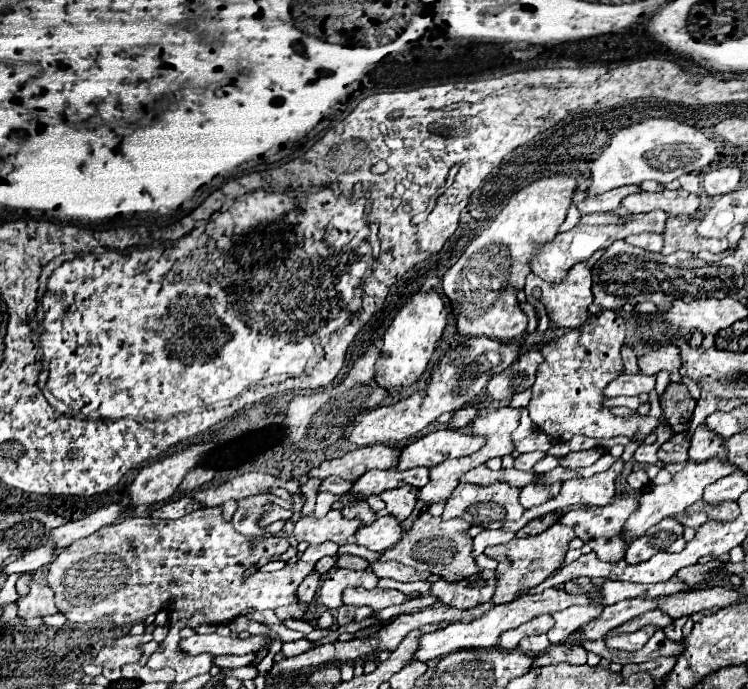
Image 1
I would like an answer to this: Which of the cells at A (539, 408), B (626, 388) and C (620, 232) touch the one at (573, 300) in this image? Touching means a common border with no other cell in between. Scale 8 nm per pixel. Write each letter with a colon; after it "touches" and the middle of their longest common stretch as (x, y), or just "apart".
A: touches (577, 327)
B: apart
C: touches (563, 278)

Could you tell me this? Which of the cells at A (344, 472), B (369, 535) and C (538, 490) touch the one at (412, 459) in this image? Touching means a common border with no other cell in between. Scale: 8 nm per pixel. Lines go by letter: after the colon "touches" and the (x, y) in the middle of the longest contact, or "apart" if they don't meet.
A: touches (397, 458)
B: apart
C: apart

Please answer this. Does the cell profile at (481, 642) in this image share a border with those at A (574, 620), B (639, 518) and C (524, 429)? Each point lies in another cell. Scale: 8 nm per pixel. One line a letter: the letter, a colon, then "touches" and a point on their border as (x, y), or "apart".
A: touches (571, 605)
B: apart
C: apart

